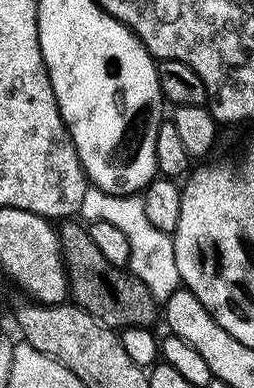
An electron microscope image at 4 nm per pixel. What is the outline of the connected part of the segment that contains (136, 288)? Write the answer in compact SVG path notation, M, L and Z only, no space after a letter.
M69 219L60 226L61 247L69 270L69 292L72 304L89 313L102 325L114 331L154 328L159 321L159 302L147 291L138 277L130 276L124 269L111 267L95 247L88 228L77 219Z

